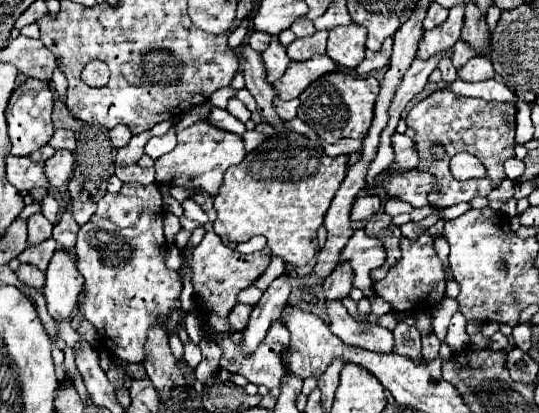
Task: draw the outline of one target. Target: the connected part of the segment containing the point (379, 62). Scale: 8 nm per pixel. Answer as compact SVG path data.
M389 38L387 42L389 42L389 44L383 44L383 48L377 50L377 52L365 50L363 62L355 68L355 72L357 72L359 76L365 76L365 74L369 74L369 72L373 72L373 70L381 70L381 68L385 68L385 66L389 64L389 58L391 58L391 38Z

